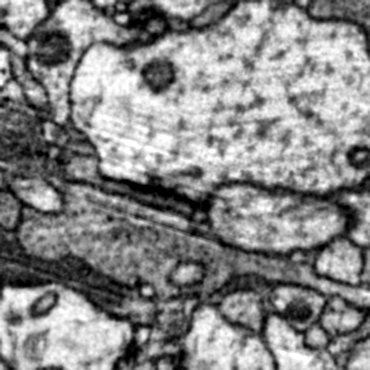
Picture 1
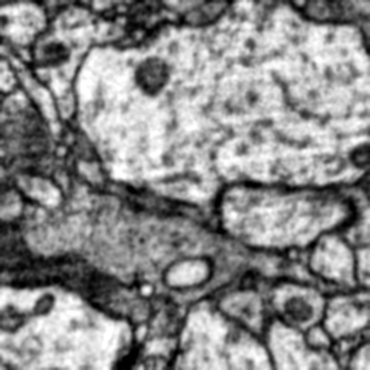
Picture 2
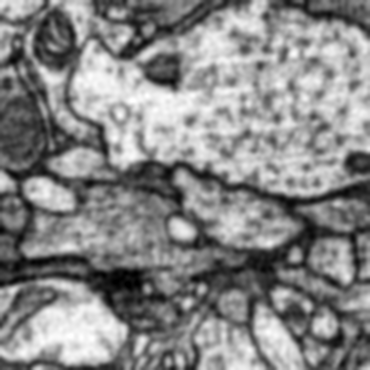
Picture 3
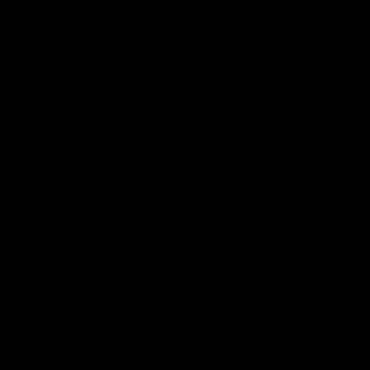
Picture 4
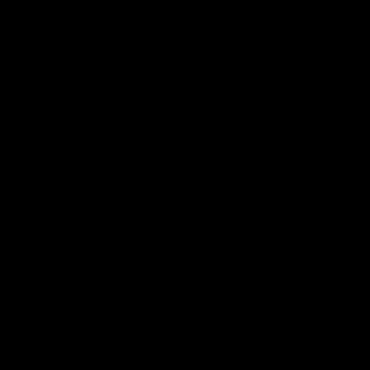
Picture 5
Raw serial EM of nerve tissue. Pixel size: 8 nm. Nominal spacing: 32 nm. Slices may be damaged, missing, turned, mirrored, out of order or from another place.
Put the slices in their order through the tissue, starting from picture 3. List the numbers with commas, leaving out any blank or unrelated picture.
3, 1, 2

